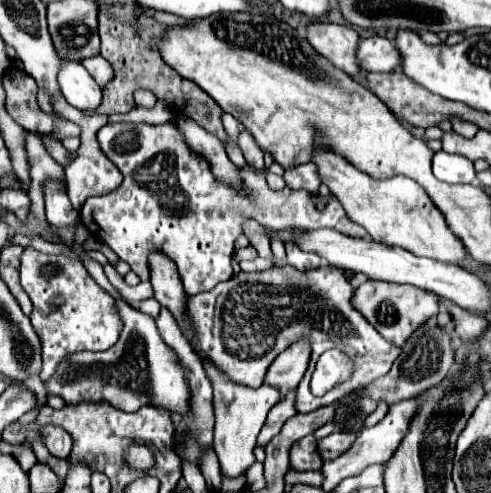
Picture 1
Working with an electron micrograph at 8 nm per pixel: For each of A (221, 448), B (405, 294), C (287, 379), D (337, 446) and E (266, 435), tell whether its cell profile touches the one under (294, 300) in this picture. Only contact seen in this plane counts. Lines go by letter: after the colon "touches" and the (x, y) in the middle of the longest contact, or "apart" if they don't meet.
A: touches (228, 375)
B: touches (371, 323)
C: touches (285, 349)
D: apart
E: touches (294, 401)

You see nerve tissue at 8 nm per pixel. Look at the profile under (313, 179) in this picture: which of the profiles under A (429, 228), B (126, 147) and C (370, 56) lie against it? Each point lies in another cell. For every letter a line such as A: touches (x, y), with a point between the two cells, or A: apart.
A: touches (317, 170)
B: touches (299, 189)
C: apart

